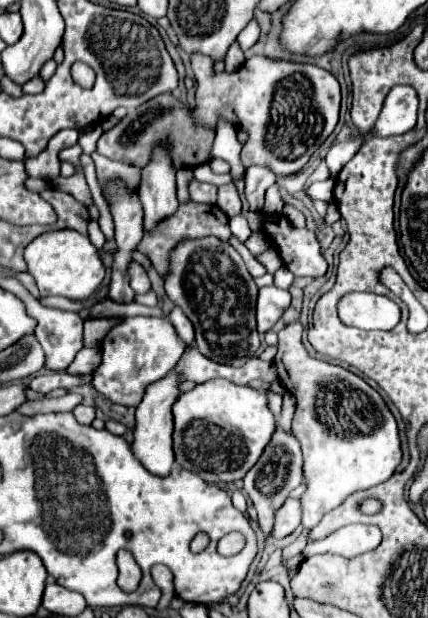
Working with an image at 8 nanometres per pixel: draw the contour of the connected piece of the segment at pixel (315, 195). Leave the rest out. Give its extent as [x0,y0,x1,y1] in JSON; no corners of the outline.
[309,178,335,202]

